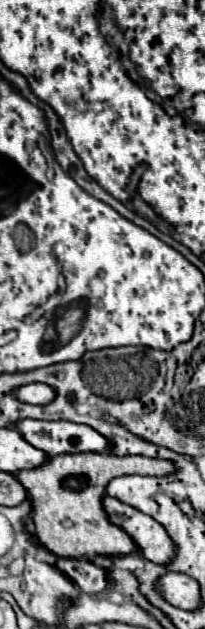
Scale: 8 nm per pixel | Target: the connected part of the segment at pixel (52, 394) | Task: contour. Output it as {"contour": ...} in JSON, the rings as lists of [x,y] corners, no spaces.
{"contour":[[[30,383],[30,385],[16,389],[16,397],[24,403],[48,405],[56,399],[56,391],[50,385],[44,385],[44,383]]]}

